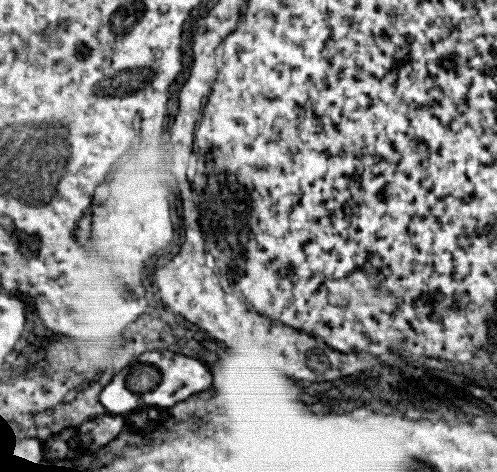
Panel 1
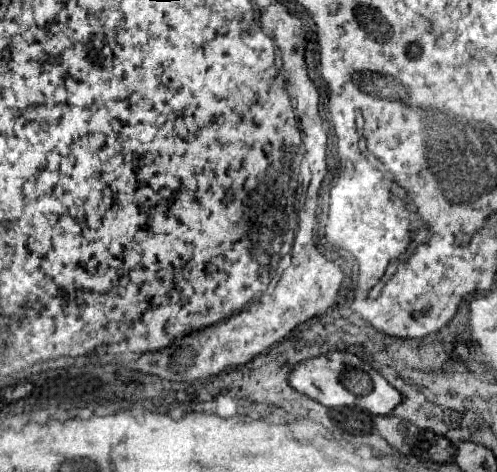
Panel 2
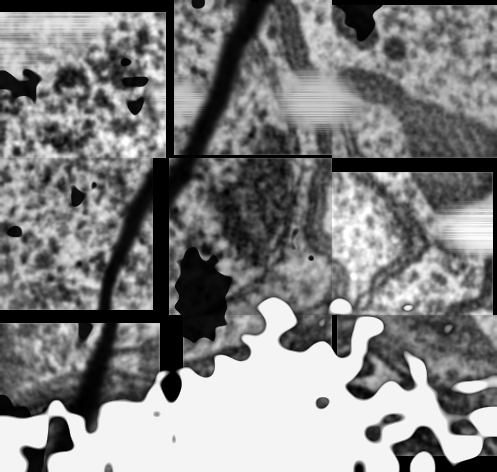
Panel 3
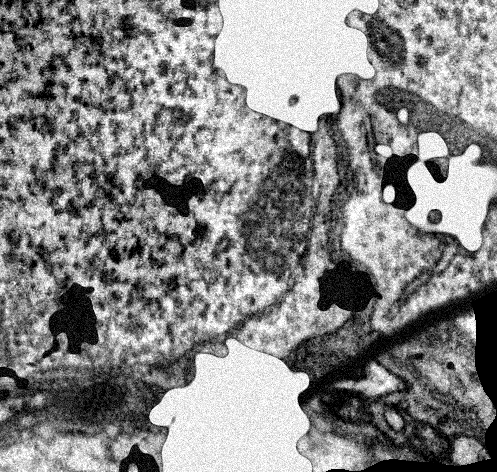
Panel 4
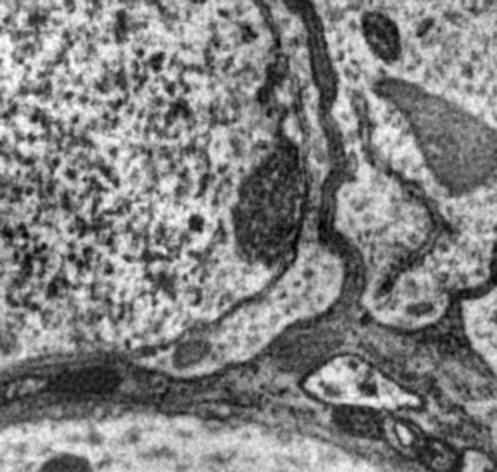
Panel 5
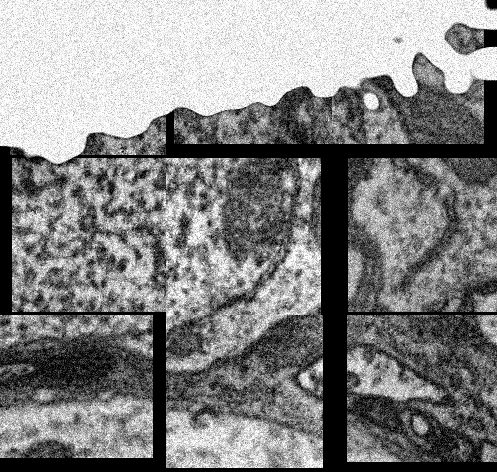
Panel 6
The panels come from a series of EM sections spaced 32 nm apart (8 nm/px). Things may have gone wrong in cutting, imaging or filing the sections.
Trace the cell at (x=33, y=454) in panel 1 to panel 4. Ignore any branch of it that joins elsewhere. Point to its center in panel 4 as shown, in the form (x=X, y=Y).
(x=467, y=453)

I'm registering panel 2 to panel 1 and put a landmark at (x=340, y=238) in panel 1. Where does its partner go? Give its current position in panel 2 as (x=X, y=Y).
(x=156, y=238)

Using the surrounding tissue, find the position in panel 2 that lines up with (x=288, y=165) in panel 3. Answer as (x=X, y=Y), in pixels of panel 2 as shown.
(x=300, y=170)

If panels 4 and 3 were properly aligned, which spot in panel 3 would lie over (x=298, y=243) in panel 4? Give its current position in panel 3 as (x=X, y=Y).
(x=278, y=226)

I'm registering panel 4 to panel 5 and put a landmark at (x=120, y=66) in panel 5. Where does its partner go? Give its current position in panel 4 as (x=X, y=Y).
(x=124, y=72)

